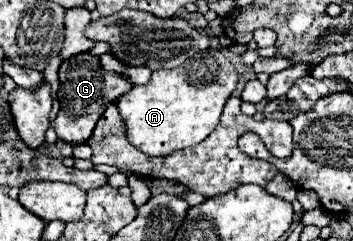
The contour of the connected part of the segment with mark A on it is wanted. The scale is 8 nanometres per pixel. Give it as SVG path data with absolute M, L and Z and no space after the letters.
M208 50L206 54L196 54L194 58L186 60L186 64L182 64L174 70L152 72L152 78L148 84L132 86L130 92L120 96L116 102L120 116L126 124L128 142L148 156L168 156L176 150L184 150L184 148L192 148L192 146L200 144L216 128L222 108L224 108L226 100L230 98L230 94L234 92L236 84L238 84L238 74L236 74L234 66L230 64L230 60L224 54L220 54L216 50L212 50L212 52Z

